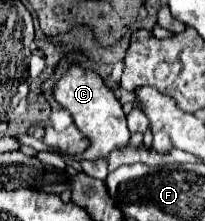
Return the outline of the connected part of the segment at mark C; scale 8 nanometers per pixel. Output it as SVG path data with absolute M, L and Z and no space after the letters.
M72 67L54 87L56 101L72 115L74 125L82 131L82 135L90 141L88 149L82 153L84 159L96 161L108 157L112 151L122 149L130 143L130 131L126 127L126 115L122 111L120 101L114 97L114 93L106 87L106 83L92 71L84 71L78 67Z

